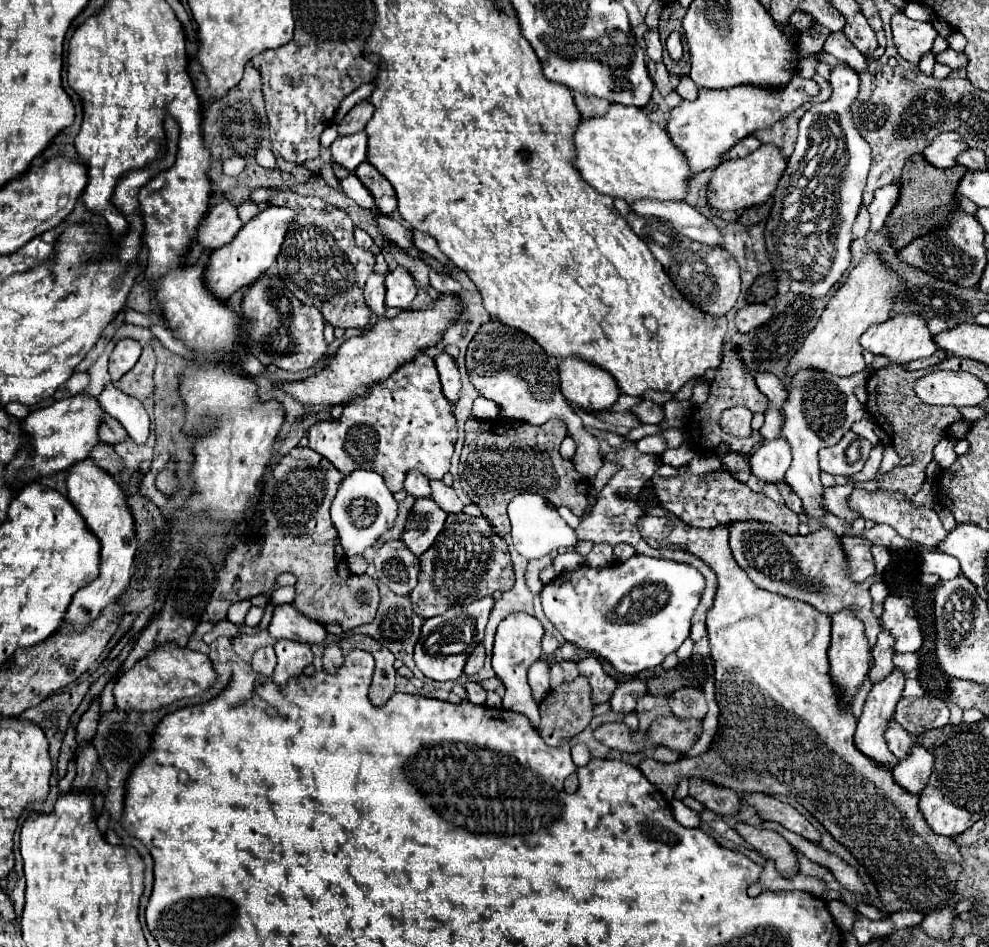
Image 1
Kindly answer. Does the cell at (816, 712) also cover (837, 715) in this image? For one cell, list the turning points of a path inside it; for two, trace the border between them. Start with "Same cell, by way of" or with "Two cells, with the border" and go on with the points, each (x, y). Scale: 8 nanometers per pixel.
Same cell, by way of (819, 706)

